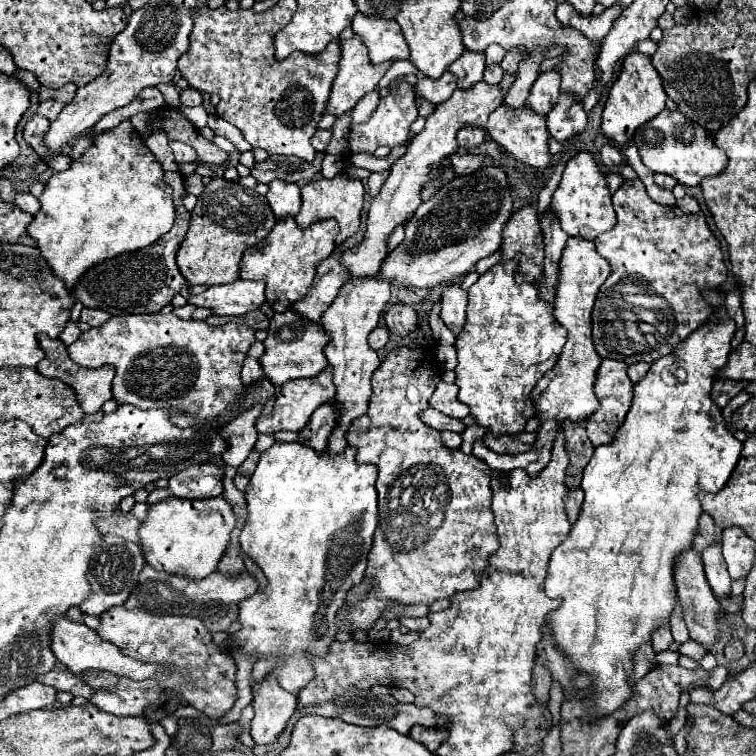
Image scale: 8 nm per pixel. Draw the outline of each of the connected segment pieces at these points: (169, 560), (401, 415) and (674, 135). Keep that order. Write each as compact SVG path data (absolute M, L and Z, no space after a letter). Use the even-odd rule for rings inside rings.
M168 497L148 507L148 517L142 523L138 535L144 557L154 569L202 579L216 571L218 561L230 543L234 525L236 517L232 513L232 507L222 497L196 501Z
M410 345L388 353L372 377L374 391L368 401L368 411L354 419L346 431L348 445L358 449L356 461L378 465L376 491L380 509L380 523L374 533L374 545L366 567L366 575L372 577L374 589L366 599L344 611L344 617L354 629L370 631L382 611L390 609L394 603L430 605L438 599L448 599L458 591L476 589L476 573L488 565L488 557L498 549L494 515L490 509L490 479L500 473L492 471L474 455L464 455L460 449L446 447L440 439L440 431L428 427L420 419L420 411L430 407L428 399L440 383L440 371L432 357L434 351L430 347L412 349Z
M664 109L654 119L640 125L634 133L634 143L640 151L642 163L648 169L654 173L672 175L682 185L700 185L704 177L718 175L728 165L726 153L716 147L712 135L694 121L688 121L680 111Z

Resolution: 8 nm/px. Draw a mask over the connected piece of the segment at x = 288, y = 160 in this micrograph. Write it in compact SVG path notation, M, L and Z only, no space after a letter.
M318 153L312 163L300 161L298 157L284 157L284 155L270 155L266 161L256 163L250 169L250 175L258 183L270 183L274 179L284 179L288 183L296 183L302 179L312 179L320 171L324 153Z

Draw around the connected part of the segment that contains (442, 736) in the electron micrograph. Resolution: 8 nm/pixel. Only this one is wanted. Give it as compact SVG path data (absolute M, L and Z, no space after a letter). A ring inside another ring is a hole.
M416 725L410 731L410 737L414 741L422 743L428 751L434 753L448 739L448 729L446 727L422 727L422 725Z

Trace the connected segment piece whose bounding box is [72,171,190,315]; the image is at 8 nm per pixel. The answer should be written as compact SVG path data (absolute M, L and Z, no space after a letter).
M166 171L166 183L174 189L174 207L176 207L176 221L172 229L160 237L160 241L152 243L150 247L116 255L108 261L102 261L90 267L74 287L74 297L84 303L84 307L104 309L110 315L120 313L158 313L164 305L172 301L174 295L180 293L180 287L186 285L186 279L180 275L176 267L176 251L186 237L190 225L190 213L182 205L184 197L184 179L180 171Z

